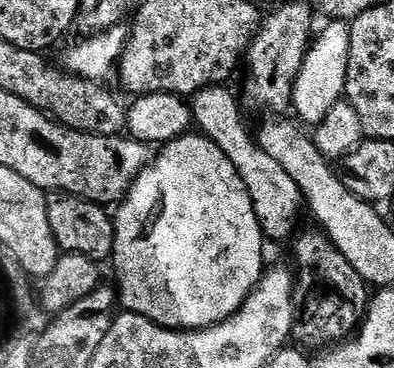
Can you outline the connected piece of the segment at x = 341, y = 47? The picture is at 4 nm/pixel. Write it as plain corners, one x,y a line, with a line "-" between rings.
330,21
327,27
317,32
303,57
302,67
294,78
292,108
303,119
303,124
318,125
330,108
343,98
346,89
346,70
348,69
348,45
350,44
350,23

